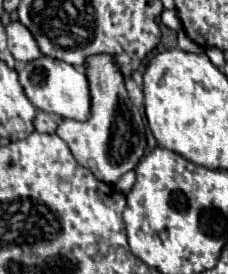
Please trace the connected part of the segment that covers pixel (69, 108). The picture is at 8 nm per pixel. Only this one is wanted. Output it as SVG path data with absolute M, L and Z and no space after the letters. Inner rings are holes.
M38 57L30 63L26 63L18 71L20 85L30 99L30 103L46 113L54 113L62 119L76 119L84 121L90 115L90 89L88 89L88 77L82 69L76 69L64 61L52 59L52 57Z

